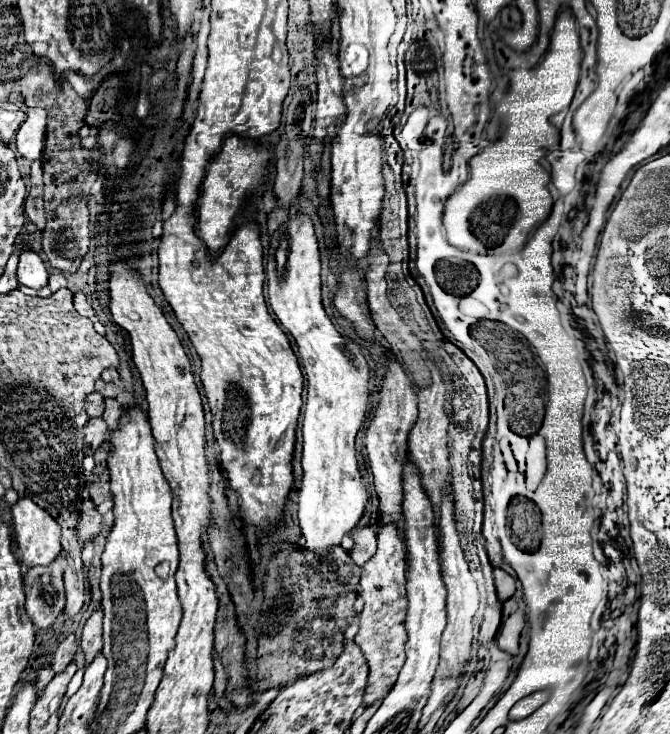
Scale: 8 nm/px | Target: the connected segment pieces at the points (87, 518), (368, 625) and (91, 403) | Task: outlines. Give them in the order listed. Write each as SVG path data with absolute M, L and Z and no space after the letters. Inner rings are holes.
M91 499L83 501L77 531L79 531L79 539L81 539L81 543L93 541L93 539L99 535L99 531L101 531L101 515L99 515L97 507L91 503Z
M379 523L377 553L363 565L361 571L361 597L365 601L359 613L359 633L355 643L365 653L369 663L369 685L365 691L365 707L383 699L395 685L397 675L405 663L405 613L407 613L407 589L405 589L405 543L401 533L391 523Z
M101 393L89 395L89 399L87 399L87 403L85 403L85 407L87 407L87 411L89 411L89 417L101 417L101 415L103 415L103 411L105 411L103 401L105 401L105 397L103 397Z

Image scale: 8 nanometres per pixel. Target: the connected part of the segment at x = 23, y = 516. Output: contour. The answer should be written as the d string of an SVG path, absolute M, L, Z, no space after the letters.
M21 497L13 505L15 541L25 567L49 565L61 553L61 527L59 523L35 505L29 497Z

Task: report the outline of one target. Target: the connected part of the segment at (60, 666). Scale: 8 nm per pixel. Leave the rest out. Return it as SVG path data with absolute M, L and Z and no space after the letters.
M67 635L67 637L59 643L59 647L57 647L55 655L53 655L51 669L53 669L55 673L65 671L65 667L73 661L75 651L77 651L77 639L75 639L75 635Z

